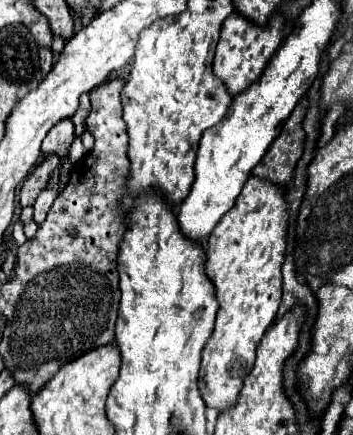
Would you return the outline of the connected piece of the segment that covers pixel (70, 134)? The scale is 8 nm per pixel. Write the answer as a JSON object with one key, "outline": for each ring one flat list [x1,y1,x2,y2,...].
{"outline":[[63,119,63,123,57,123,47,137,43,139,43,153,55,153,61,157,61,161,67,157,69,147,75,139,75,125,71,119]]}

